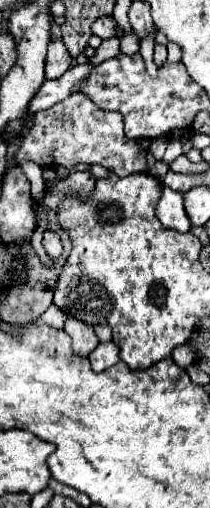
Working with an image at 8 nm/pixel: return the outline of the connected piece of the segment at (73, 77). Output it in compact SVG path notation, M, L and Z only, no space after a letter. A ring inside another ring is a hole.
M73 65L63 77L55 81L45 81L39 91L35 93L31 105L27 107L27 113L37 113L43 109L49 109L53 103L65 99L73 91L79 89L79 81L83 81L91 71L91 65Z

